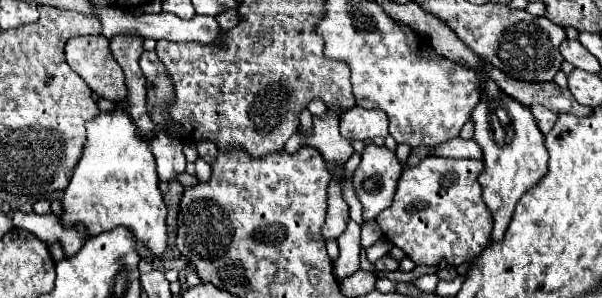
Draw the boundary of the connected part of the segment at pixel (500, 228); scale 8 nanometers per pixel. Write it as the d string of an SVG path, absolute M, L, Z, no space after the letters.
M480 69L480 77L484 83L484 97L474 107L470 117L474 121L474 141L484 153L484 171L480 173L478 181L484 189L484 203L494 217L494 231L490 239L494 243L504 239L516 201L548 171L548 151L544 147L544 135L540 133L532 111L526 105L512 101L512 97L506 93L500 93L500 87L488 77L488 73L484 73L484 69Z

